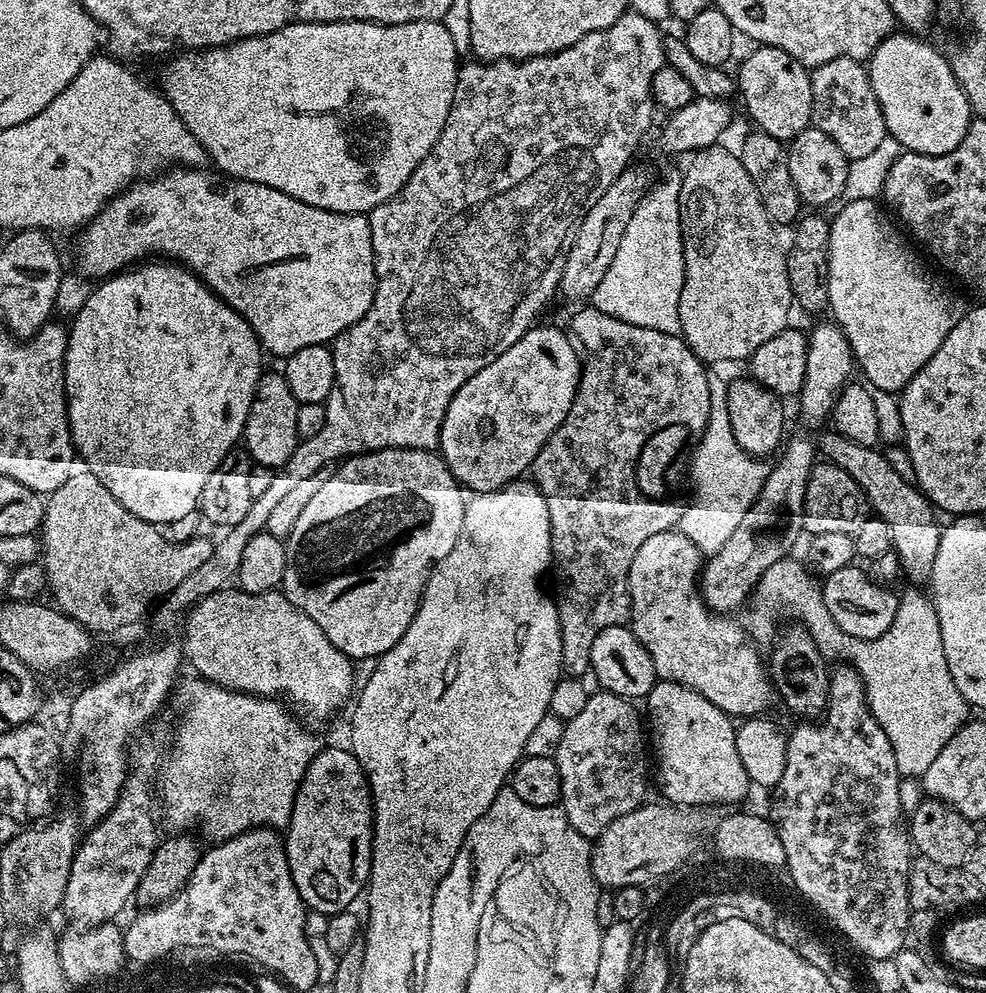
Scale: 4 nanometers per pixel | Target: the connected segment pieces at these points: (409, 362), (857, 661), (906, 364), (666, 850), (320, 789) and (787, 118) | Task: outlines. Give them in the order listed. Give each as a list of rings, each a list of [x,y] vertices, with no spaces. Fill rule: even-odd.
[[[629,10],[618,18],[618,22],[614,22],[614,26],[610,26],[601,32],[586,34],[578,42],[571,44],[566,50],[551,52],[549,56],[529,56],[526,60],[489,60],[487,62],[472,62],[476,64],[461,63],[459,65],[450,114],[448,115],[446,126],[438,138],[438,142],[434,142],[430,154],[426,154],[426,158],[422,158],[422,162],[416,167],[414,174],[410,174],[410,178],[404,183],[402,190],[398,190],[398,194],[394,194],[389,200],[382,202],[376,208],[373,208],[371,212],[367,213],[370,234],[372,235],[374,262],[376,263],[376,293],[372,299],[371,310],[357,324],[350,326],[342,334],[338,334],[335,340],[331,341],[330,347],[334,358],[334,386],[326,401],[326,426],[322,426],[322,431],[314,434],[314,438],[300,440],[297,443],[294,454],[290,454],[290,458],[285,462],[283,468],[275,473],[267,491],[261,497],[253,499],[250,510],[246,510],[246,518],[242,518],[242,522],[238,522],[240,528],[248,528],[248,532],[253,532],[254,534],[265,531],[264,523],[266,518],[270,518],[275,504],[282,499],[282,494],[288,493],[295,484],[305,480],[309,474],[314,474],[314,470],[318,470],[324,464],[340,462],[345,458],[351,458],[366,452],[379,452],[381,448],[422,448],[432,450],[439,445],[442,422],[446,418],[446,410],[450,406],[454,394],[458,394],[458,390],[462,390],[462,386],[466,386],[466,382],[470,382],[470,378],[474,378],[474,374],[478,374],[478,370],[482,370],[482,366],[490,366],[490,362],[494,362],[494,358],[498,358],[498,354],[502,354],[512,345],[512,336],[508,336],[508,328],[504,328],[504,324],[508,324],[508,316],[512,316],[512,312],[516,312],[516,304],[520,304],[520,296],[528,296],[528,292],[532,292],[532,288],[536,288],[536,280],[540,280],[540,272],[544,272],[544,268],[548,268],[548,264],[552,264],[552,256],[556,256],[556,248],[560,248],[560,240],[564,240],[564,232],[568,232],[568,228],[572,228],[572,224],[576,224],[576,220],[584,220],[580,217],[580,212],[588,212],[588,208],[594,206],[594,202],[598,202],[598,198],[602,198],[602,194],[606,194],[606,190],[610,190],[610,186],[618,178],[618,174],[622,174],[624,169],[633,163],[632,155],[635,154],[636,147],[640,144],[640,139],[647,134],[648,127],[652,124],[652,112],[654,113],[652,83],[654,82],[654,74],[660,68],[665,67],[666,64],[664,59],[665,37],[663,35],[660,36],[660,31],[661,29],[657,24]]]
[[[785,558],[774,562],[774,566],[770,566],[757,582],[750,597],[750,607],[747,609],[749,612],[746,628],[751,639],[756,642],[768,639],[771,641],[777,635],[776,623],[779,622],[780,616],[793,616],[791,618],[793,621],[803,624],[824,657],[829,661],[840,659],[840,662],[855,668],[860,681],[864,683],[864,697],[868,699],[868,708],[882,726],[882,730],[886,732],[890,746],[894,748],[894,762],[898,762],[901,777],[923,777],[924,772],[930,770],[930,762],[934,762],[934,758],[942,754],[942,746],[946,746],[946,742],[954,738],[954,734],[970,716],[968,701],[962,698],[958,686],[954,686],[954,678],[950,678],[950,666],[946,662],[944,649],[944,635],[931,599],[925,593],[923,596],[916,589],[919,587],[908,586],[912,588],[899,593],[894,622],[890,622],[890,626],[881,636],[873,640],[854,638],[843,632],[834,622],[834,618],[830,618],[830,610],[826,610],[821,589],[817,585],[816,588],[812,585],[813,577],[807,567],[799,559],[796,559],[797,561],[792,559]]]
[[[850,200],[836,217],[831,217],[828,239],[828,308],[832,312],[831,319],[852,347],[859,371],[860,368],[864,371],[863,379],[873,389],[881,388],[884,392],[899,394],[908,385],[910,378],[914,378],[914,374],[918,374],[918,370],[922,370],[922,366],[934,358],[934,350],[946,342],[946,334],[950,334],[950,330],[960,321],[962,312],[956,309],[955,298],[924,269],[923,262],[916,257],[917,249],[909,243],[905,233],[896,232],[897,225],[893,217],[878,205],[876,200]]]
[[[645,803],[639,808],[635,808],[630,814],[610,822],[606,830],[595,838],[591,845],[592,849],[592,878],[604,890],[615,890],[626,886],[648,886],[651,880],[664,878],[668,875],[669,869],[673,864],[680,863],[684,856],[688,855],[688,849],[692,846],[691,833],[698,826],[696,820],[691,820],[687,816],[687,811],[681,810],[676,806],[665,806],[663,803]]]
[[[321,747],[298,786],[294,810],[290,814],[290,822],[283,837],[294,886],[311,911],[333,916],[349,911],[359,896],[361,899],[368,876],[372,873],[373,827],[372,789],[368,786],[368,775],[364,772],[360,759],[347,747]]]
[[[767,46],[753,49],[740,64],[740,80],[738,76],[738,92],[740,88],[744,108],[759,131],[791,142],[812,122],[812,73],[798,58],[786,54],[786,50]]]

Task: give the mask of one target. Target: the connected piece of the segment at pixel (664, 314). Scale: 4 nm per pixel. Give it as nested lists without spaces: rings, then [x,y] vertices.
[[[674,179],[655,188],[656,185],[634,210],[634,218],[630,218],[630,226],[626,226],[622,234],[618,254],[614,254],[614,262],[610,262],[606,274],[598,282],[590,300],[598,310],[617,316],[619,320],[625,320],[631,324],[676,326],[680,322],[678,302],[684,285],[684,243],[680,233],[680,185]]]

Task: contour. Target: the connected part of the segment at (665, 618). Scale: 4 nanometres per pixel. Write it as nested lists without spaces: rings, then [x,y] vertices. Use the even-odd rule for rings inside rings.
[[[678,530],[654,534],[647,542],[642,542],[634,562],[630,562],[628,571],[628,598],[632,607],[630,627],[646,646],[650,662],[654,662],[657,677],[675,684],[686,686],[702,698],[714,702],[718,710],[733,718],[752,718],[764,708],[768,696],[768,676],[764,673],[764,664],[756,653],[757,645],[750,639],[749,633],[732,621],[728,614],[713,612],[704,604],[700,594],[699,579],[702,571],[702,554],[690,538]]]

